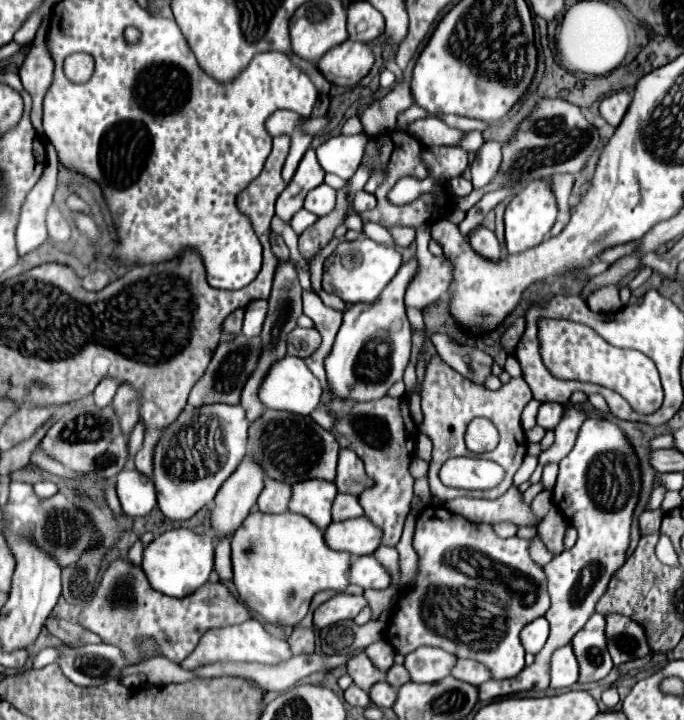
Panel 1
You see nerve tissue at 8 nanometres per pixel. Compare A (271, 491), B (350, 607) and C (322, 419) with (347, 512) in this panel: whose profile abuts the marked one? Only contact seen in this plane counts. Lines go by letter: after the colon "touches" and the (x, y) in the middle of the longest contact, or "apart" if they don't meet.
A: apart
B: apart
C: apart

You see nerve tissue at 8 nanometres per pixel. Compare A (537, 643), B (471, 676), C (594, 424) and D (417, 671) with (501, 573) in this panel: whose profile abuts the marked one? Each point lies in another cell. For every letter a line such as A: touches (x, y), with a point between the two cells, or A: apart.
A: touches (521, 631)
B: touches (479, 662)
C: touches (547, 589)
D: touches (434, 646)

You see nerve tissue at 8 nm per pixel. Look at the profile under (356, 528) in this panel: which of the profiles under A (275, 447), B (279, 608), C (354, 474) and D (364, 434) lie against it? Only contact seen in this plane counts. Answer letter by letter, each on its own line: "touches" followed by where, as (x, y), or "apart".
A: apart
B: touches (334, 548)
C: apart
D: touches (376, 525)

